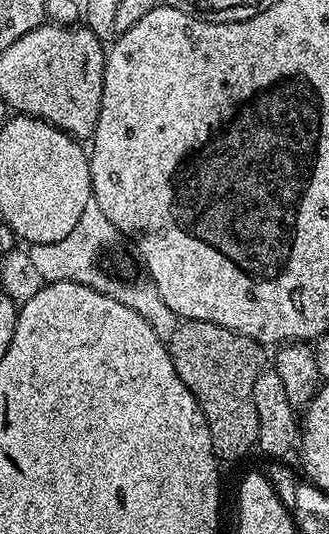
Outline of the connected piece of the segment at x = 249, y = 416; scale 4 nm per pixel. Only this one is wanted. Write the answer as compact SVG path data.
M181 320L175 334L167 341L169 357L175 366L175 374L183 378L183 386L191 390L203 418L207 422L207 430L211 434L213 453L222 461L241 460L249 451L257 448L259 438L259 414L255 414L255 378L266 371L266 349L257 340L247 338L247 334L239 334L235 330L227 330L227 326L219 326L215 322L202 320Z

